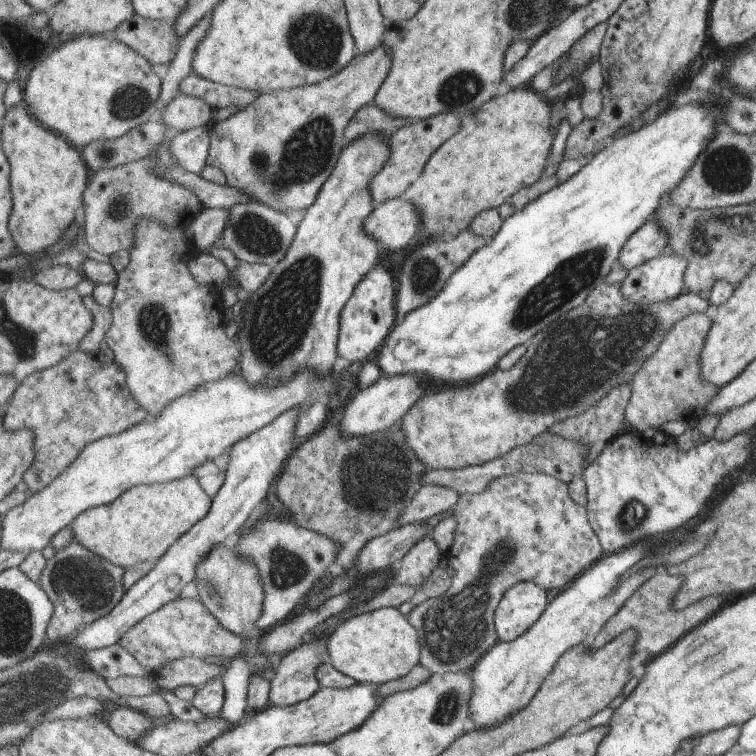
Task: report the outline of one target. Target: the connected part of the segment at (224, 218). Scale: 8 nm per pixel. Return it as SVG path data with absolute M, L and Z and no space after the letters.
M205 208L199 218L187 228L187 240L195 244L199 254L211 254L229 224L231 210L227 208Z

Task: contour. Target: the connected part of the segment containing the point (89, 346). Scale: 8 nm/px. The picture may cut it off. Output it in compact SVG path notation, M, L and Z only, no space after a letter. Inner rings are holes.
M85 296L83 300L85 300L87 308L91 308L91 312L93 312L93 316L95 316L95 326L93 326L93 330L87 334L87 338L83 340L83 344L81 344L79 350L81 350L81 352L93 352L93 354L97 354L97 352L101 352L101 350L99 350L99 348L101 348L101 342L107 340L107 332L111 330L115 316L113 316L113 310L111 310L111 308L101 306L93 296Z

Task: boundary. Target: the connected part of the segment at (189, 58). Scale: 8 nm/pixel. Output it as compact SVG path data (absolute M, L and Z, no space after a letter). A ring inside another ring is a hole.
M209 14L199 26L195 26L187 38L183 38L177 58L169 64L165 72L165 80L163 80L163 98L161 98L165 106L169 106L181 94L179 86L193 74L193 60L195 60L199 44L203 42L205 34L211 28L211 16L213 14Z

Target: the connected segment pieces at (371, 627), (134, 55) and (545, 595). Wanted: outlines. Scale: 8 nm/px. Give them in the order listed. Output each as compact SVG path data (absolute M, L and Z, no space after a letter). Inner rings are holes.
M381 608L369 614L359 614L341 624L327 640L331 664L359 684L383 686L393 680L403 680L421 664L423 646L417 628L397 608Z
M83 34L71 42L61 44L57 50L49 50L47 58L35 66L25 88L25 104L31 116L35 116L45 128L65 136L75 148L85 150L89 144L119 140L131 130L157 120L157 100L161 96L161 80L149 64L149 58L133 50L129 44L115 36Z
M521 582L511 588L499 604L495 622L501 642L515 642L543 616L547 604L551 604L553 592L545 590L537 582Z

